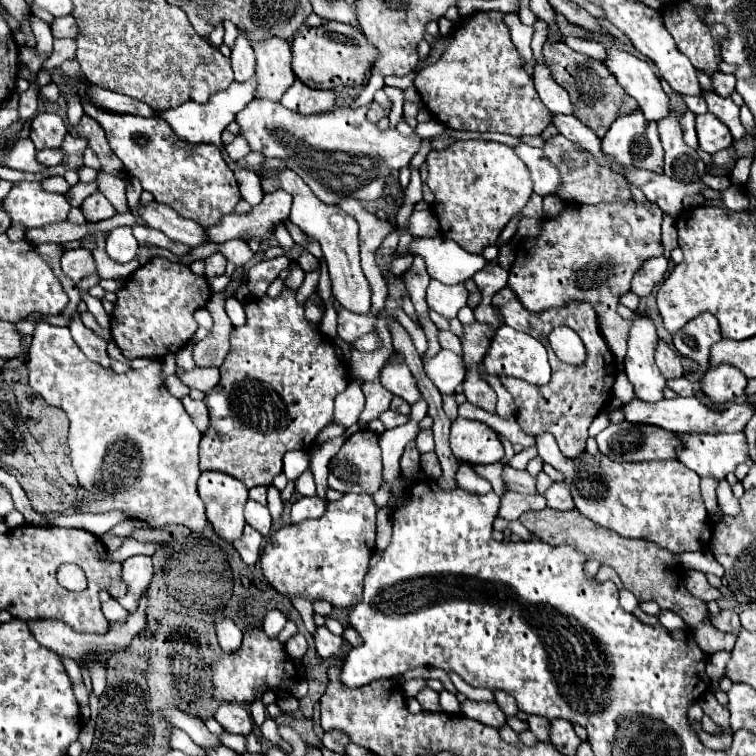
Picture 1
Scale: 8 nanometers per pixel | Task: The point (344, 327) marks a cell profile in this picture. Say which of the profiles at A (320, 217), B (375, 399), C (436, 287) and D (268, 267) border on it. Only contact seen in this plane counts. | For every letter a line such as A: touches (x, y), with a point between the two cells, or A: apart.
A: touches (347, 309)
B: apart
C: apart
D: apart

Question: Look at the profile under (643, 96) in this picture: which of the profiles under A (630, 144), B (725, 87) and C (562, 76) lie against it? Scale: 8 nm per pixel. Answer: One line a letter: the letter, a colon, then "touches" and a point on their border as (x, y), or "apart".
A: touches (645, 116)
B: apart
C: touches (619, 84)

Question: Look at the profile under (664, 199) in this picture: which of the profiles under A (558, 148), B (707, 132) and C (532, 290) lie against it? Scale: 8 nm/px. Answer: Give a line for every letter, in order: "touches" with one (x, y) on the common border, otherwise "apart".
A: touches (624, 177)
B: apart
C: touches (657, 205)

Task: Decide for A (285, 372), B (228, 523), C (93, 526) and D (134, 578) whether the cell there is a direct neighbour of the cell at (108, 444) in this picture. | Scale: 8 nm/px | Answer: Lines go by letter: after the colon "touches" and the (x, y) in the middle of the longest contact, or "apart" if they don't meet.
A: touches (198, 453)
B: touches (201, 499)
C: touches (102, 512)
D: apart

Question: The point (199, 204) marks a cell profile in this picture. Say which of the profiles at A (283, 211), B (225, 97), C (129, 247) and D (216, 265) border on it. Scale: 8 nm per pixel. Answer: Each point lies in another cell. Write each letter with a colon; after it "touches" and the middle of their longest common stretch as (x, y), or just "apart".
A: touches (219, 220)
B: touches (182, 139)
C: apart
D: apart

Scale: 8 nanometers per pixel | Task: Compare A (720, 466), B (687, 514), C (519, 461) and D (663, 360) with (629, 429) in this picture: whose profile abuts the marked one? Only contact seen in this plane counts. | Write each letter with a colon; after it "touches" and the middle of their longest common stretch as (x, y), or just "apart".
A: touches (681, 446)
B: touches (632, 461)
C: apart
D: apart

